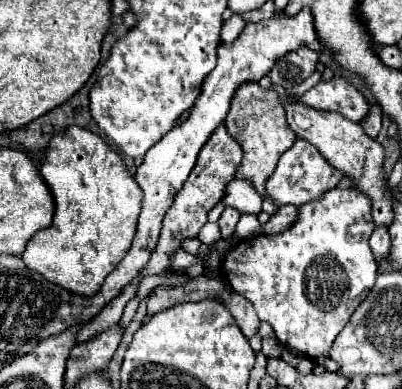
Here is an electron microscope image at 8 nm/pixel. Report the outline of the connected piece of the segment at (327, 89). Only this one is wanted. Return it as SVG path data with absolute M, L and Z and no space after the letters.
M342 76L320 80L312 90L298 98L302 104L322 110L336 110L352 122L362 122L370 110L368 100Z

